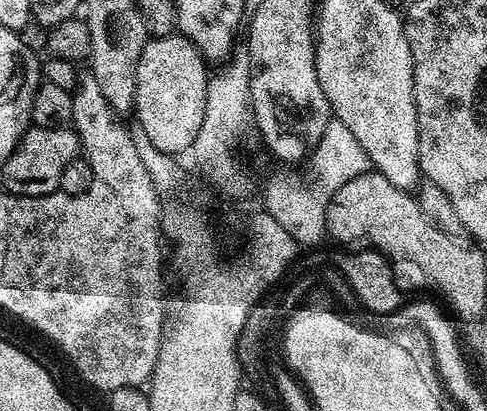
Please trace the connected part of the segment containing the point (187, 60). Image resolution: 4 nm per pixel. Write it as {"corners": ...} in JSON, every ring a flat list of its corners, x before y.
{"corners":[[178,32,171,33,169,35,161,36,160,38,148,37,145,48,141,52,141,60,137,64,137,96,135,97,135,108,133,111,134,117,139,117,139,126,143,129,143,134,148,138,150,149,160,150,166,154,172,156,180,156,192,149,197,140,197,132,201,132,201,120,205,120,205,92,207,91,207,79,209,77,209,63,206,58,203,57,203,53,189,41,188,38,184,38,182,34]]}

